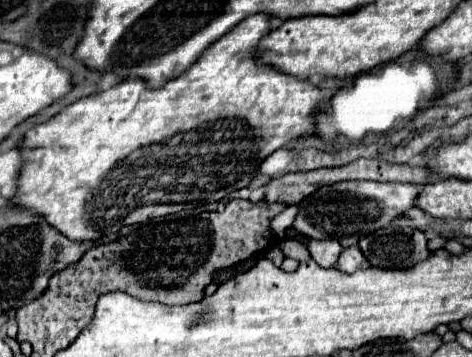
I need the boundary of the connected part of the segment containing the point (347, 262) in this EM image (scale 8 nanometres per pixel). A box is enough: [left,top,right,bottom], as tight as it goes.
[336,245,370,273]

